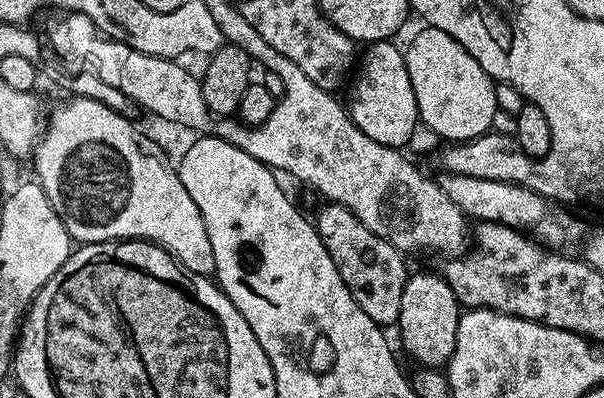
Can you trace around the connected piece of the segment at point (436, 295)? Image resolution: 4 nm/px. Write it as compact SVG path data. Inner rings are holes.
M413 271L402 290L402 310L398 321L400 340L404 348L417 360L417 365L428 370L440 370L454 354L458 322L462 306L456 301L454 290L445 282L443 275Z

